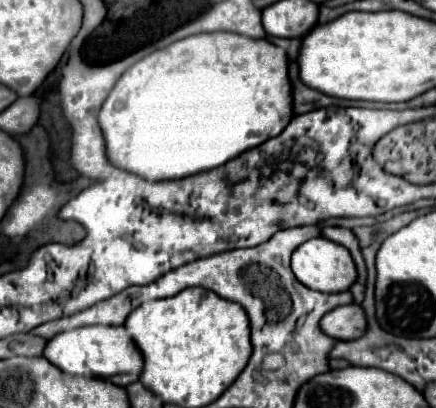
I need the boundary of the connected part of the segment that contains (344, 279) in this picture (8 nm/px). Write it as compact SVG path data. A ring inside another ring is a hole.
M323 236L311 238L311 240L303 242L299 248L295 248L295 252L291 256L291 270L301 284L305 284L311 290L319 290L319 292L349 290L349 286L357 278L357 270L355 270L355 264L351 260L351 254L347 252L347 248L327 240Z

